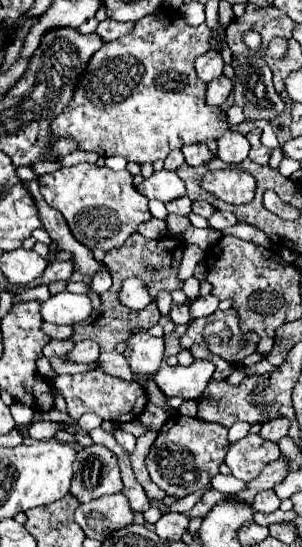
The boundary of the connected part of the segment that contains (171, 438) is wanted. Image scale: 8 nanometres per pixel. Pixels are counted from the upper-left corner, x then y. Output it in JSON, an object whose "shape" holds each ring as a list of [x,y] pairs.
{"shape":[[[175,413],[175,415],[169,415],[165,425],[159,429],[159,435],[153,441],[153,449],[149,451],[145,459],[145,465],[147,465],[149,477],[161,491],[165,491],[171,497],[181,499],[209,485],[209,481],[219,473],[219,465],[225,461],[227,451],[229,451],[229,441],[227,441],[227,429],[223,425],[205,423],[197,417],[185,417],[181,413]]]}

